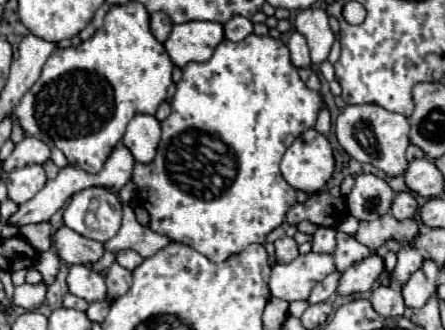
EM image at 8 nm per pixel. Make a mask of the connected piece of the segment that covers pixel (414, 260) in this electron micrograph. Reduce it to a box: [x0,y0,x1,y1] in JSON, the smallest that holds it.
[391,244,425,288]

